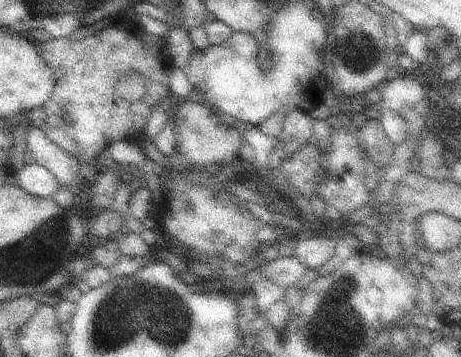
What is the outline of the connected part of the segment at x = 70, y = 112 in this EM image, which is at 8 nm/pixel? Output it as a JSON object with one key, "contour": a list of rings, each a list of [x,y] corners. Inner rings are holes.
{"contour":[[[116,23],[82,41],[48,39],[34,43],[42,61],[52,69],[56,85],[52,97],[44,103],[46,125],[44,135],[60,149],[82,163],[96,167],[100,151],[114,141],[142,141],[144,127],[156,105],[170,93],[170,75],[176,65],[170,57],[168,39],[146,33],[144,29],[118,29]],[[126,71],[140,71],[148,77],[148,97],[142,103],[130,105],[116,93],[118,77]]]}

